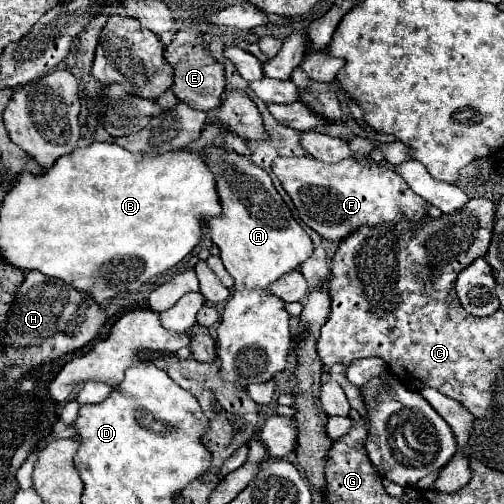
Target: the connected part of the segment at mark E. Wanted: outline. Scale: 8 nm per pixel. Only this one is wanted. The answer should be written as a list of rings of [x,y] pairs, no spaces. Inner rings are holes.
[[[194,20],[194,28],[188,26],[188,28],[178,30],[172,44],[166,48],[166,60],[174,66],[174,84],[172,84],[174,94],[188,106],[210,112],[210,110],[218,108],[222,102],[226,76],[224,76],[224,66],[210,56],[208,48],[202,46],[202,40],[200,40],[202,36],[204,34],[200,30],[198,20]]]

